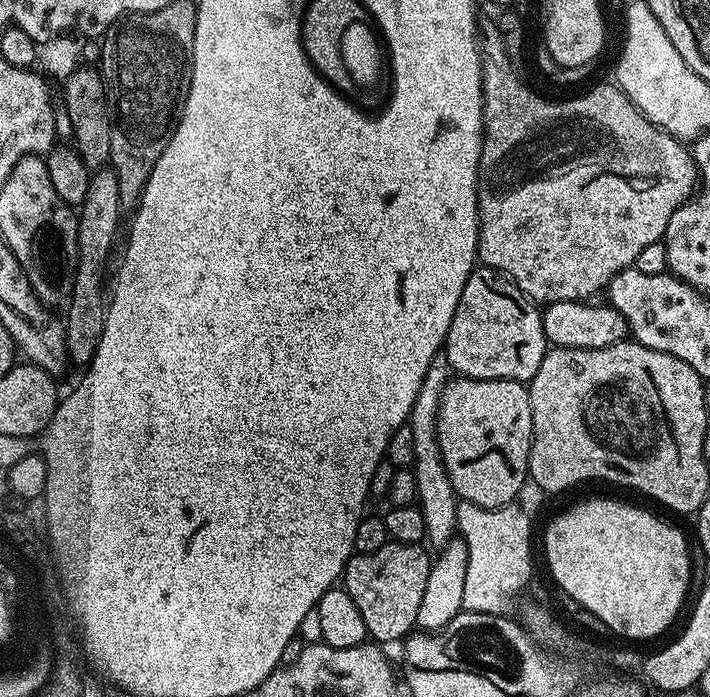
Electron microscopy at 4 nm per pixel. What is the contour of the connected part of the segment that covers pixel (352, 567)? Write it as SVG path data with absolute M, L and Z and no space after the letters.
M389 542L374 554L353 554L344 568L342 586L354 598L354 606L362 613L368 636L373 641L403 641L416 628L418 606L426 591L426 578L430 578L432 560L420 544Z

